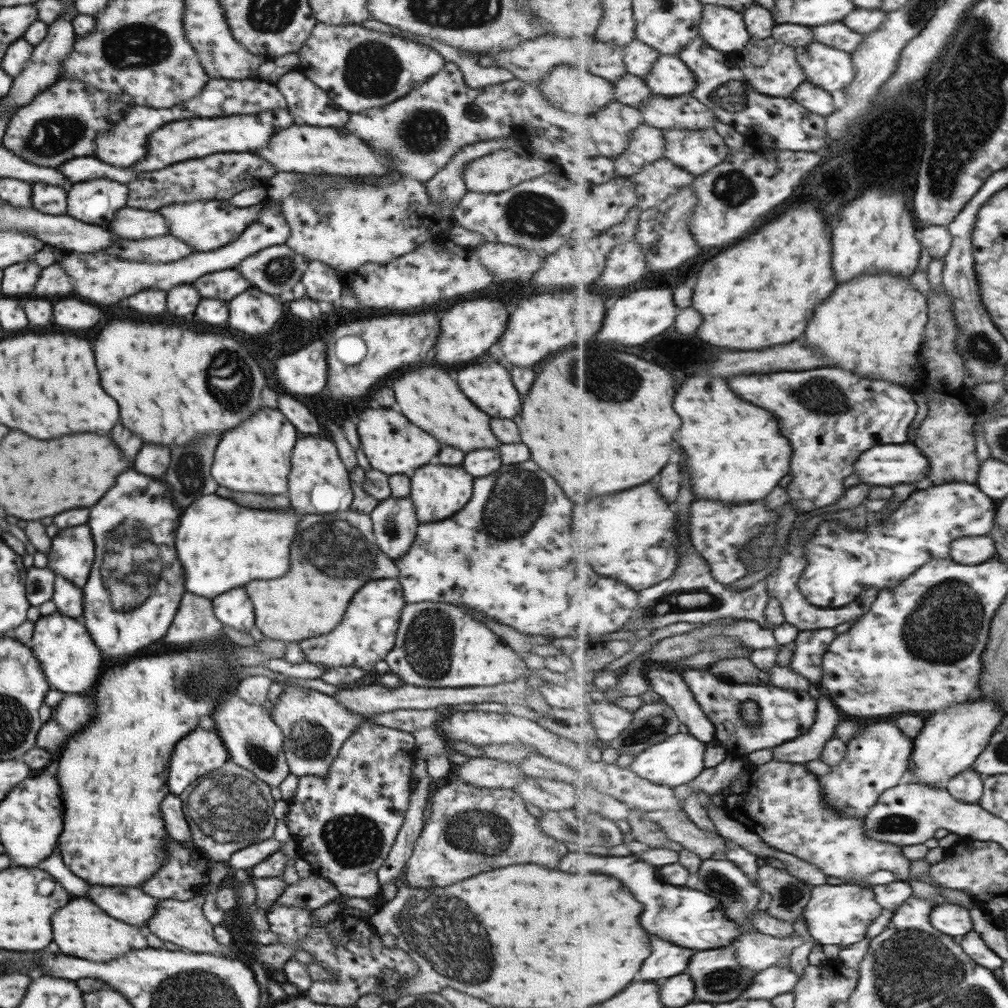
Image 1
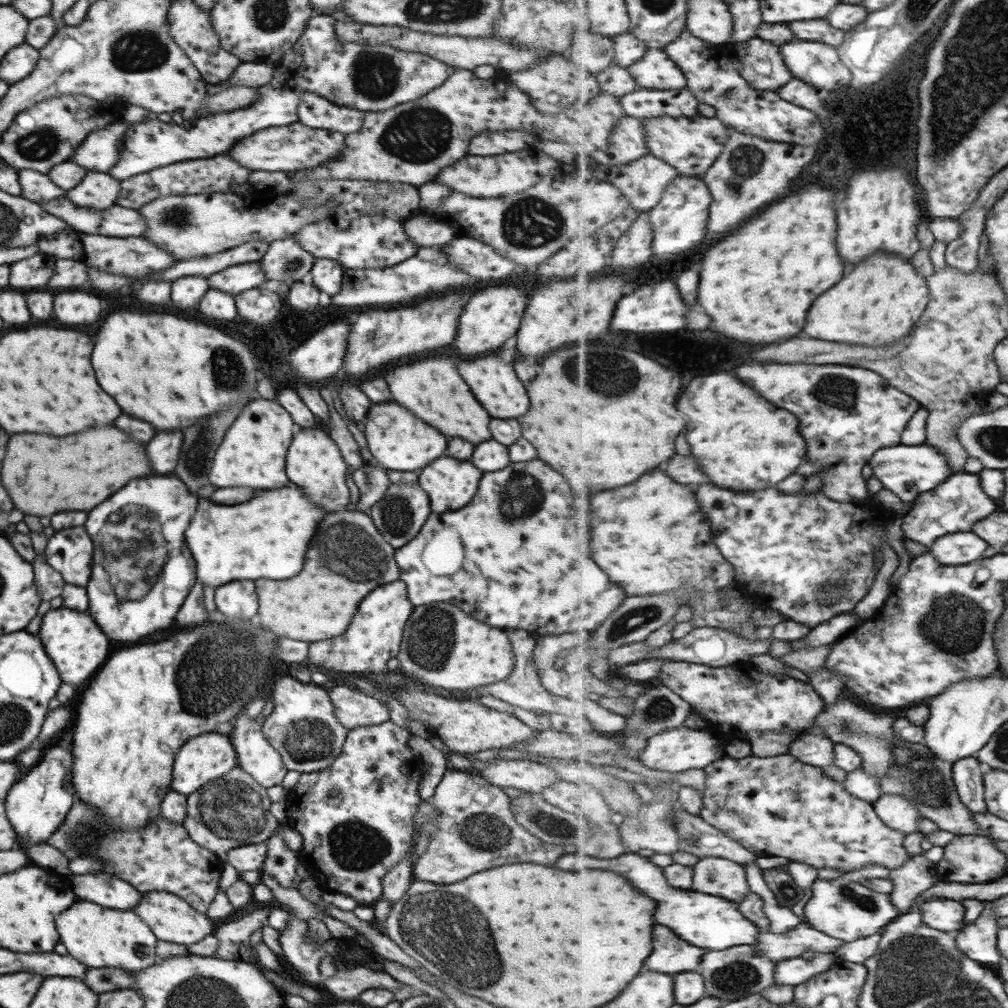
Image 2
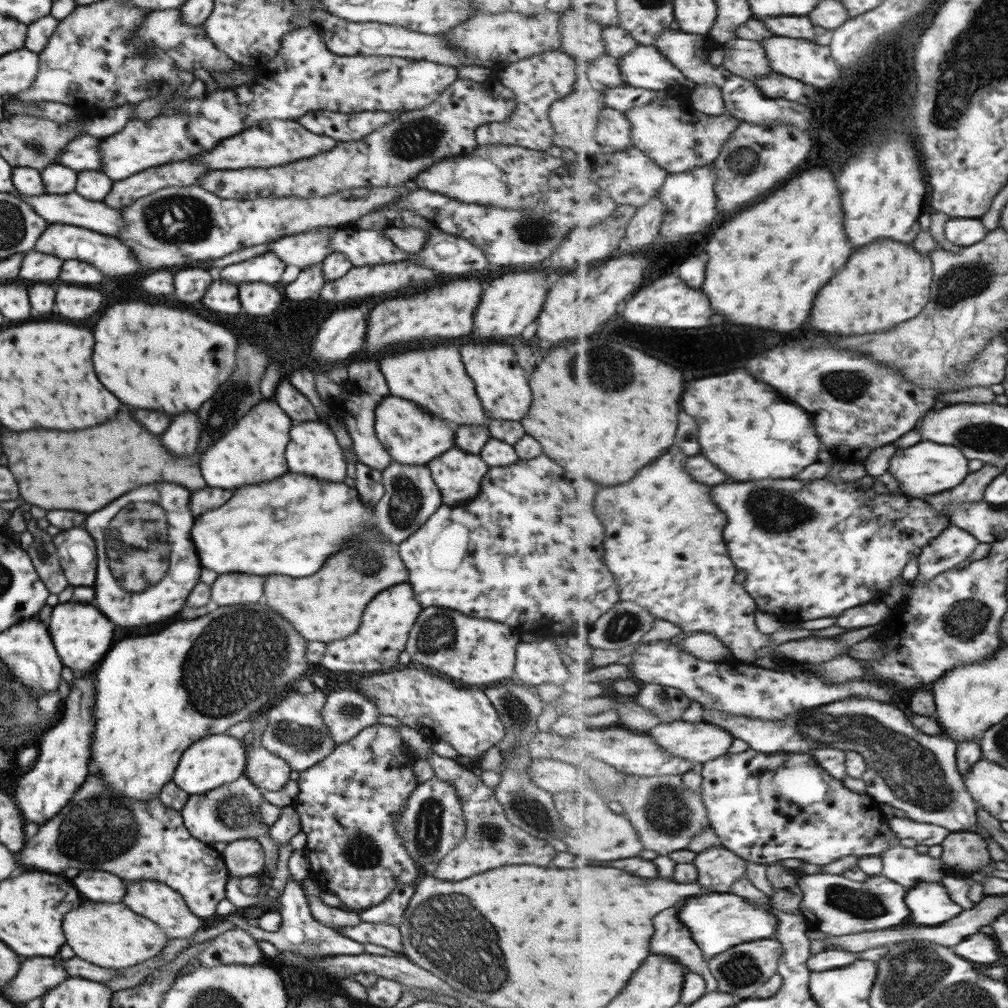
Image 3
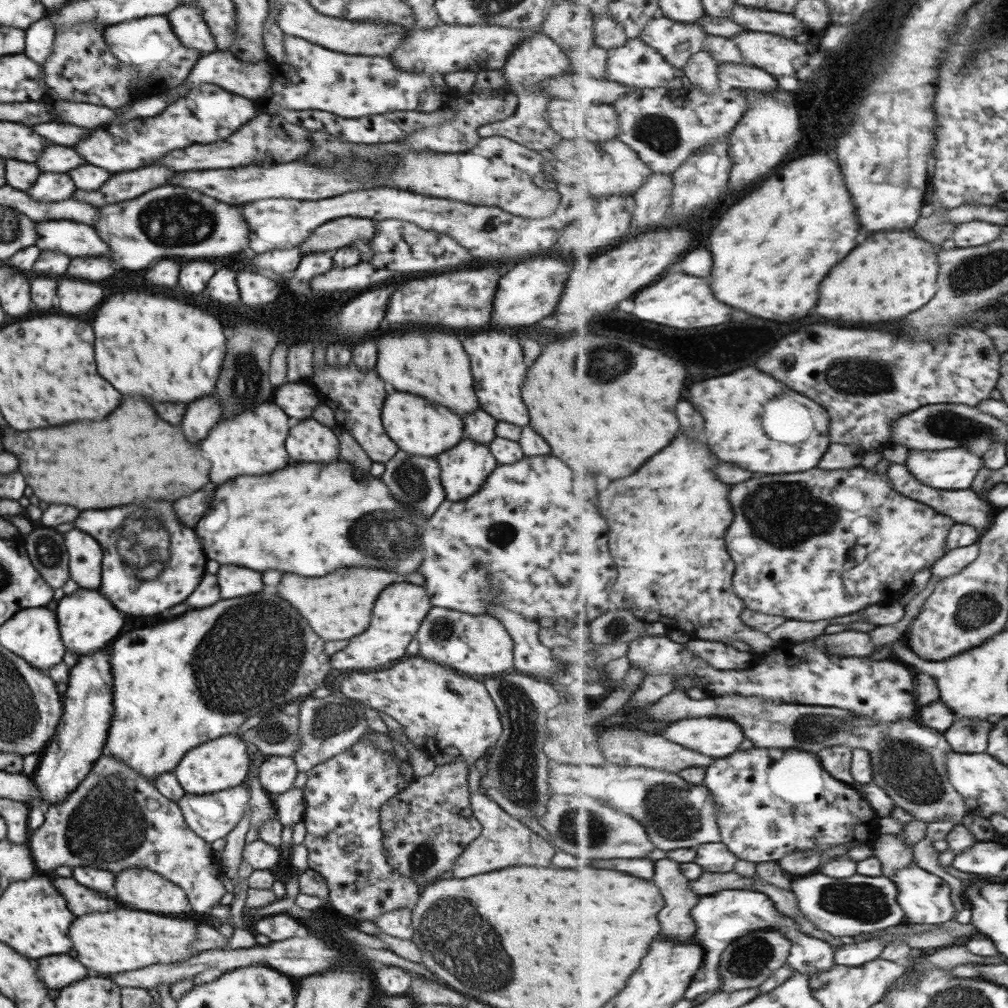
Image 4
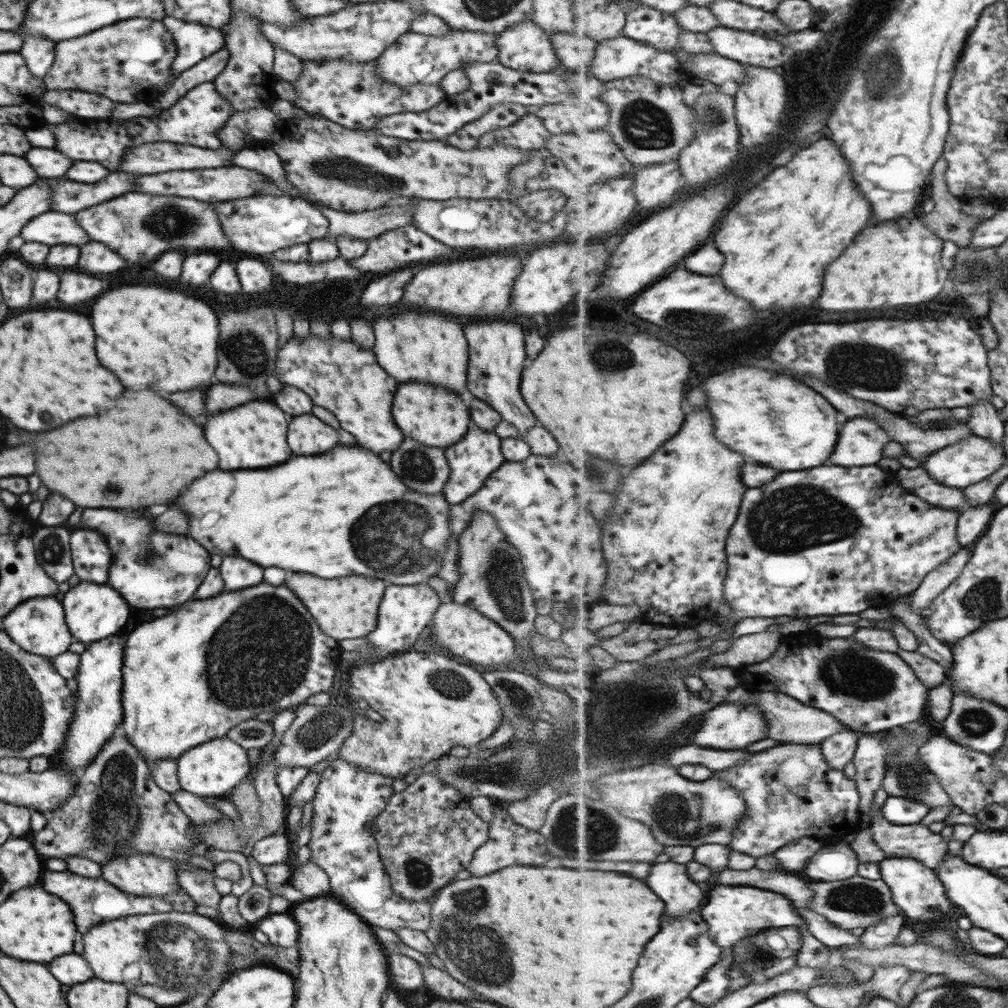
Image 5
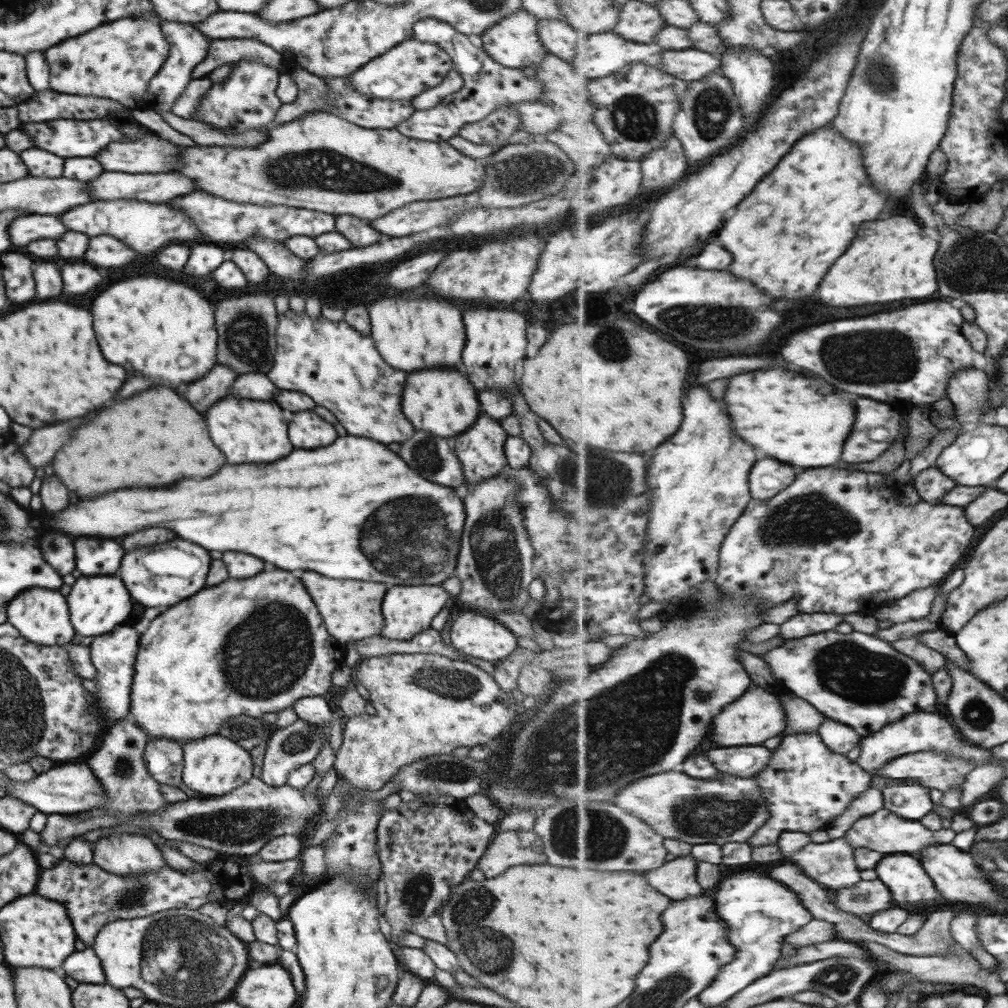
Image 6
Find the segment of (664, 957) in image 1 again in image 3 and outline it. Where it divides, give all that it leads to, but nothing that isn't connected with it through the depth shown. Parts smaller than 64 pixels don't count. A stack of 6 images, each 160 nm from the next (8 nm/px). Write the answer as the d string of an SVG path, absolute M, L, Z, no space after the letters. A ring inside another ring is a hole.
M677 904L661 912L661 916L657 916L657 934L653 936L653 952L673 956L686 966L686 970L697 972L705 978L708 993L716 992L718 980L713 976L712 970L709 970L702 948L695 944L691 930L679 920L681 906L683 904Z

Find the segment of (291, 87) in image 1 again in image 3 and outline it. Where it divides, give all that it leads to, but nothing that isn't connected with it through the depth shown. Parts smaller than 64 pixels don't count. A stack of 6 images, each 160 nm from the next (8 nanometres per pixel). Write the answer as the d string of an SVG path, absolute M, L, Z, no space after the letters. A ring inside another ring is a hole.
M311 110L297 118L297 122L313 134L323 134L333 140L345 142L345 140L361 140L371 130L389 124L395 116L401 113L365 111L343 114L330 110Z

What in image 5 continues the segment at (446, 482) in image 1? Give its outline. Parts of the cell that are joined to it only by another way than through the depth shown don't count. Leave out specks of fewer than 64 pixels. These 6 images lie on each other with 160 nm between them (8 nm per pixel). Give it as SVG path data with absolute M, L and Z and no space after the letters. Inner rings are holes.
M471 428L465 432L465 438L445 448L445 458L449 465L449 476L441 494L450 506L463 502L477 492L484 480L505 461L500 451L500 438L493 431L480 428Z

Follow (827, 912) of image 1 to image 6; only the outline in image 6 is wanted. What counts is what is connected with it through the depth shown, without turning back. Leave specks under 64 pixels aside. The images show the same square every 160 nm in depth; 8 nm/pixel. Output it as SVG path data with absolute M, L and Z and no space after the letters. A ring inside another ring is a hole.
M879 878L877 880L862 880L855 886L851 886L851 888L837 890L834 903L837 908L844 910L846 913L867 919L871 918L876 912L887 910L897 905L891 889Z

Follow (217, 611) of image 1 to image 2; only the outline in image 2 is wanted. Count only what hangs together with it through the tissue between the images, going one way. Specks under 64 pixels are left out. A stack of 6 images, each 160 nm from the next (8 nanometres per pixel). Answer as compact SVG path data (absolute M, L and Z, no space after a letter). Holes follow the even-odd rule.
M251 580L229 582L215 588L215 606L233 618L252 619L257 612L257 594Z

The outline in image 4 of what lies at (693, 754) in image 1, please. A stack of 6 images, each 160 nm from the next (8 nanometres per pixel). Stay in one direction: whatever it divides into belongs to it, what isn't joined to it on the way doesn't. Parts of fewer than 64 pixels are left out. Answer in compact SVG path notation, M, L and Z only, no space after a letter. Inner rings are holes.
M719 716L679 720L662 735L671 742L716 759L733 755L745 740L745 732L737 722Z

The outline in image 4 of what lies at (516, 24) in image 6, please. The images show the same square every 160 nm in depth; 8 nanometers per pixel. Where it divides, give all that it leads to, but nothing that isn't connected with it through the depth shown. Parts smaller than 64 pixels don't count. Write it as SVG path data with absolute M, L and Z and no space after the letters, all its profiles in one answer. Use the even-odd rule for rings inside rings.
M542 33L535 34L535 36L515 44L510 53L501 71L509 90L517 98L518 103L515 112L505 120L495 121L477 128L477 134L480 138L504 136L529 150L543 152L548 155L548 151L551 150L556 140L559 140L563 135L557 133L548 124L545 114L548 114L548 110L553 104L547 94L542 92L540 84L551 75L571 73L569 61L567 61L567 57L565 57L560 46Z

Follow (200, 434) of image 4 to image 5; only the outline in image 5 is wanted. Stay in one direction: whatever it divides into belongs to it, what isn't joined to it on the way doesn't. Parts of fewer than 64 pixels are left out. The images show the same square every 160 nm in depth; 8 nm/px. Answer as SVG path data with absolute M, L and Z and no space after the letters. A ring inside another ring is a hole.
M215 384L209 388L205 414L213 414L225 408L233 408L239 404L245 404L247 400L253 400L255 394L247 386L235 386L235 384Z

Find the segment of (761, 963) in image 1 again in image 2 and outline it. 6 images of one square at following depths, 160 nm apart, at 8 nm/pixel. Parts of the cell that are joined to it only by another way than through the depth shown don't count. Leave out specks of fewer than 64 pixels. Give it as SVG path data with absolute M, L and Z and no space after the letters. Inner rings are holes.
M801 922L796 929L785 934L766 932L760 934L758 953L779 962L785 959L800 957L805 950L813 953L835 953L844 945L843 939L838 939L824 932L815 930L808 922Z

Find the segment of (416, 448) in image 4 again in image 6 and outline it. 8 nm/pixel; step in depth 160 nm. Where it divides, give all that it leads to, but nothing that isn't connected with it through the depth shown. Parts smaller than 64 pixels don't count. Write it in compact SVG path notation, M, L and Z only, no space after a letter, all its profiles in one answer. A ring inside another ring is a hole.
M431 368L419 370L405 380L403 396L401 396L401 412L413 424L415 430L425 430L435 436L445 436L452 440L453 434L459 434L469 428L480 413L480 406L475 398L475 390L467 376L457 370L447 368Z

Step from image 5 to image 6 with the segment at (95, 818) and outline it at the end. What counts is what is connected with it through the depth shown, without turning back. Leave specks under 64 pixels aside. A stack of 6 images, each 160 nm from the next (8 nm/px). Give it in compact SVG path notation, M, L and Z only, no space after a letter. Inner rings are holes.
M130 719L118 720L113 723L97 744L97 750L87 760L87 766L97 777L97 782L103 784L101 790L105 791L106 802L95 809L107 809L109 812L136 815L160 811L168 803L159 792L159 784L147 772L142 754L146 745L147 736Z

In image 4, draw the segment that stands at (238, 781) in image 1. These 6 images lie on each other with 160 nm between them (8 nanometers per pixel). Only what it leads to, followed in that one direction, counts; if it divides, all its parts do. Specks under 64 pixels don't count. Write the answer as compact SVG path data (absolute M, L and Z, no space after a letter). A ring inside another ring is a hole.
M246 784L226 789L225 791L212 792L211 794L193 795L184 793L177 799L177 806L182 812L184 823L206 843L225 838L229 831L242 817L244 808L249 800L249 791Z

